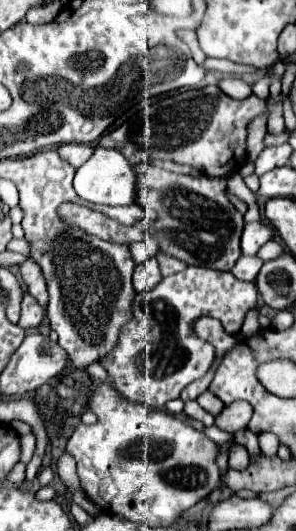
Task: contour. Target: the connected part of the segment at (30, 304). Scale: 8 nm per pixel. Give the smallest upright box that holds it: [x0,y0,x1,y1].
[19,292,45,328]

